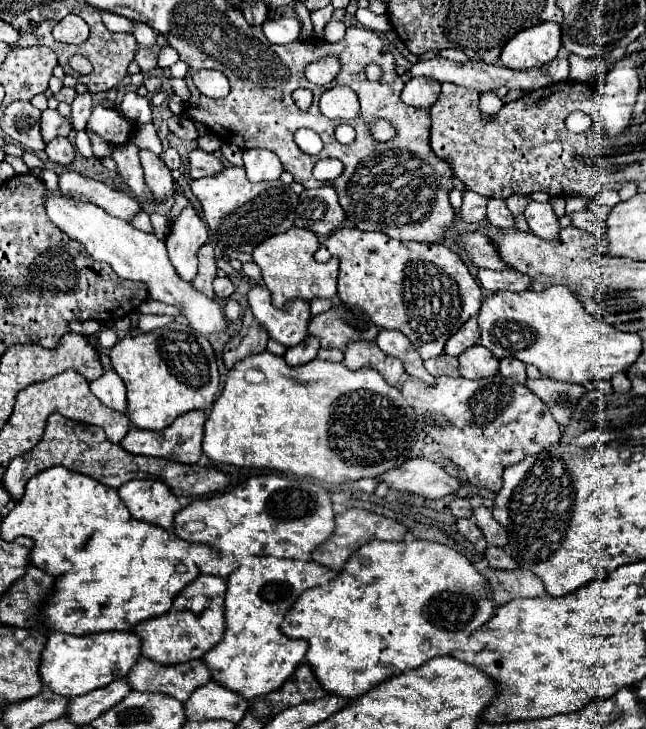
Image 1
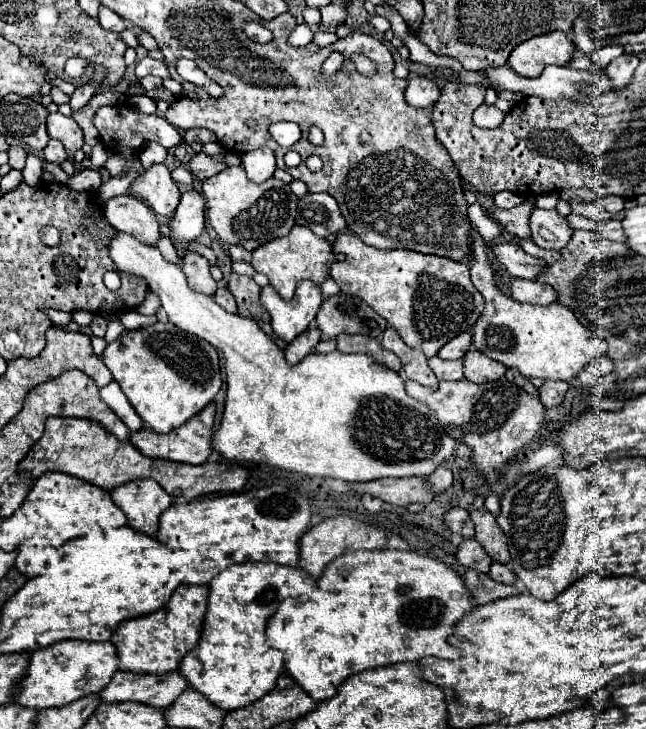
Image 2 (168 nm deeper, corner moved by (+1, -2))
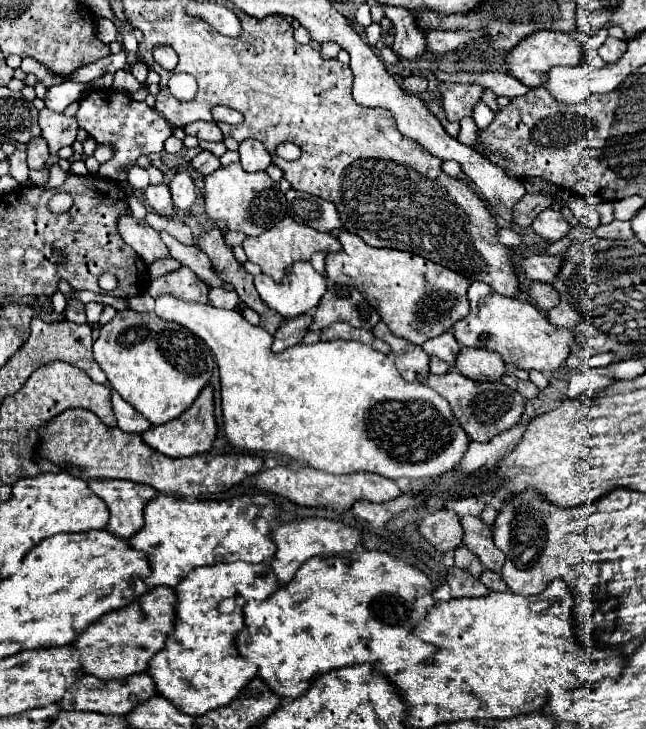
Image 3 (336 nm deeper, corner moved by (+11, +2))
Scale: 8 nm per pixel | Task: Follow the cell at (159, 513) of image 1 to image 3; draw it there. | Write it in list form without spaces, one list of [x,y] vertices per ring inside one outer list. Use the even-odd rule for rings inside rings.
[[[88,480],[90,490],[100,496],[108,510],[110,520],[104,530],[128,540],[144,526],[144,506],[156,494],[152,486],[136,484],[130,480]]]

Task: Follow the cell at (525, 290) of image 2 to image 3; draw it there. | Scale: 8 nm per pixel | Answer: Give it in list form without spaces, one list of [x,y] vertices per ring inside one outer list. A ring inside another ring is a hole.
[[[534,282],[530,288],[530,296],[540,304],[540,308],[550,310],[560,302],[560,294],[554,290],[552,284],[542,284],[542,282]]]

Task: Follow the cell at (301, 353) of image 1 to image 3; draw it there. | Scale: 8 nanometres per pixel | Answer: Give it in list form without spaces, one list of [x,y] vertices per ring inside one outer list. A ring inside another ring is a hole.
[[[304,314],[304,316],[296,316],[292,320],[284,320],[280,324],[280,328],[274,334],[274,344],[272,344],[272,352],[282,352],[294,344],[300,344],[304,334],[308,332],[310,326],[310,316],[312,314]]]

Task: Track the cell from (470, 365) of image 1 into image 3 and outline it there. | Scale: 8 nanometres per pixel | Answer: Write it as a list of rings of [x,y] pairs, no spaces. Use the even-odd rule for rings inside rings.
[[[462,348],[456,360],[456,370],[476,382],[496,382],[508,374],[500,354],[478,348]]]

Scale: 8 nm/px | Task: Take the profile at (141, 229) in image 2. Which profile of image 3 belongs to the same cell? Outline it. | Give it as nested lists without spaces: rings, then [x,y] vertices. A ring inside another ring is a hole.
[[[122,216],[118,222],[120,234],[126,244],[130,244],[146,264],[152,264],[160,258],[170,258],[168,248],[162,244],[158,232],[146,222],[138,222],[134,216]]]

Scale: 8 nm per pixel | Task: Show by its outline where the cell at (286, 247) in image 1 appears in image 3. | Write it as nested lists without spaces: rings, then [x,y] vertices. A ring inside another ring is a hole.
[[[286,216],[284,220],[280,220],[278,224],[274,224],[270,230],[262,232],[260,236],[256,238],[246,238],[244,244],[242,244],[246,256],[250,262],[258,264],[262,268],[264,274],[268,274],[270,278],[274,278],[276,282],[282,280],[284,272],[288,266],[292,266],[294,262],[298,260],[310,260],[314,252],[338,252],[340,250],[340,244],[338,244],[338,238],[332,236],[332,234],[320,234],[304,224],[298,224],[294,222],[290,216]]]

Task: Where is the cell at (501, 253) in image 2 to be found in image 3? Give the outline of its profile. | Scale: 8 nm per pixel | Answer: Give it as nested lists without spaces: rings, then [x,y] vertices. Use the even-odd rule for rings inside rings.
[[[530,256],[530,258],[524,258],[522,268],[530,280],[550,284],[554,276],[558,276],[560,272],[560,262],[562,262],[562,256]]]

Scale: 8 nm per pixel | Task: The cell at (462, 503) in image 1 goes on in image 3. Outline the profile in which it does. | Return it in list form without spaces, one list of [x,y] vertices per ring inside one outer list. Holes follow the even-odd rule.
[[[436,510],[434,514],[428,514],[420,524],[418,532],[440,552],[454,550],[462,544],[462,526],[458,516],[448,510]]]

